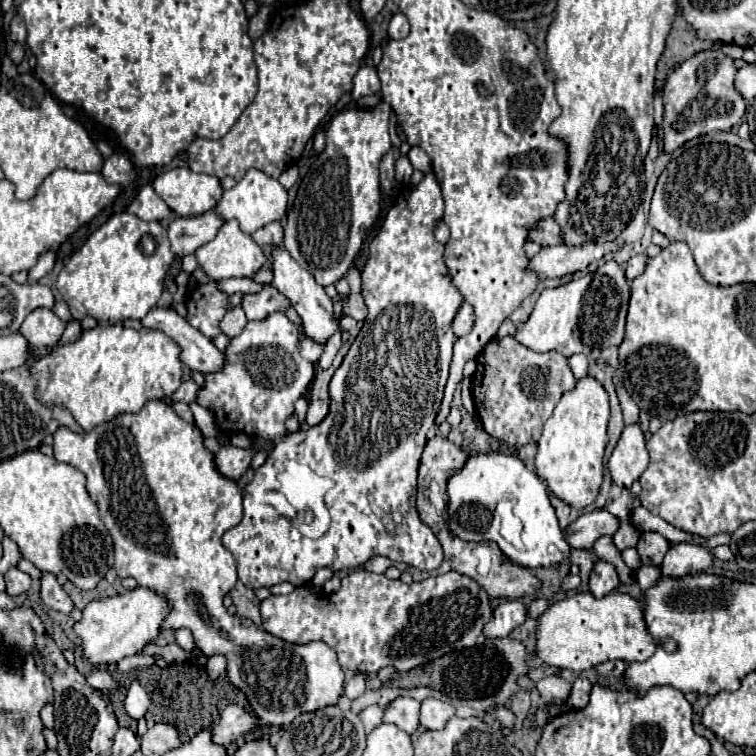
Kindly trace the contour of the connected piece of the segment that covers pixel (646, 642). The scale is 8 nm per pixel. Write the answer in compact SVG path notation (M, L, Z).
M613 591L603 599L587 593L571 593L567 599L553 603L541 615L537 629L537 657L551 667L581 673L605 661L647 661L657 647L675 653L679 647L671 637L655 639L645 623L643 605L627 593Z

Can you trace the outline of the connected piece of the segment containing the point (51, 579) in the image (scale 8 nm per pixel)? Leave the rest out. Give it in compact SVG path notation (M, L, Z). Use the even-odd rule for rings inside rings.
M43 575L41 577L41 599L47 607L51 607L55 611L61 611L61 613L73 611L73 601L63 591L63 587L57 583L55 575Z

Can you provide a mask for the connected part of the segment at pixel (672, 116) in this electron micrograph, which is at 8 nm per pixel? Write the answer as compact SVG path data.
M709 49L693 55L669 75L663 91L665 153L673 153L675 149L683 147L687 141L695 137L707 135L711 131L731 131L733 127L739 125L741 117L745 115L747 101L733 83L735 73L737 73L735 59L723 55L719 49Z

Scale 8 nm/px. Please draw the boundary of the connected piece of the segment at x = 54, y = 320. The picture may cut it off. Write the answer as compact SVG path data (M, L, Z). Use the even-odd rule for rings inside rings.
M35 309L25 317L19 329L19 333L29 343L29 351L33 359L41 359L49 355L59 345L63 331L65 331L65 323L51 309Z

